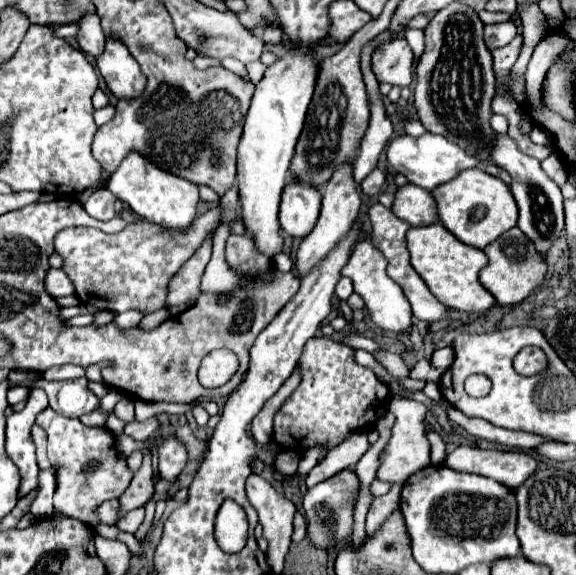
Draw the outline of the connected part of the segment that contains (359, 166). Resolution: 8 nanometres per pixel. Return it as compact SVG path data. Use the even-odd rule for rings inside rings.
M382 32L376 40L366 44L364 50L362 50L362 74L364 74L366 90L368 90L368 96L370 96L370 124L368 124L366 136L360 144L360 154L354 162L354 180L356 180L356 184L360 184L372 172L372 168L376 168L378 154L382 152L382 148L386 146L386 142L392 134L392 122L386 118L384 104L382 104L382 94L378 90L378 80L376 80L372 68L370 68L372 48L376 44L388 42L388 40L390 40L390 32Z

